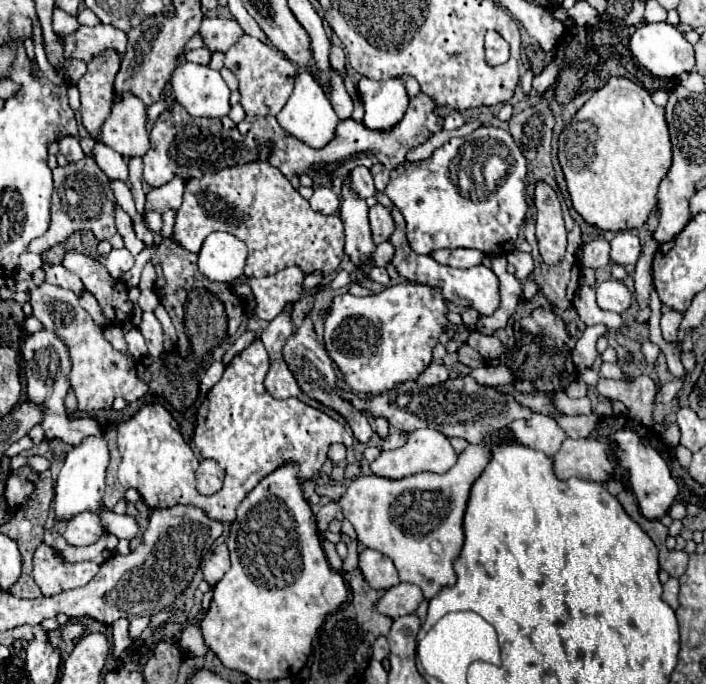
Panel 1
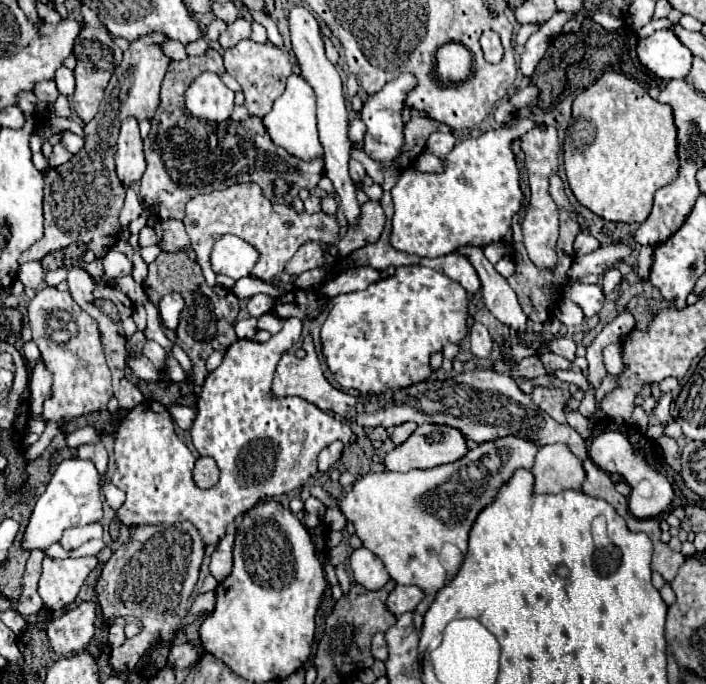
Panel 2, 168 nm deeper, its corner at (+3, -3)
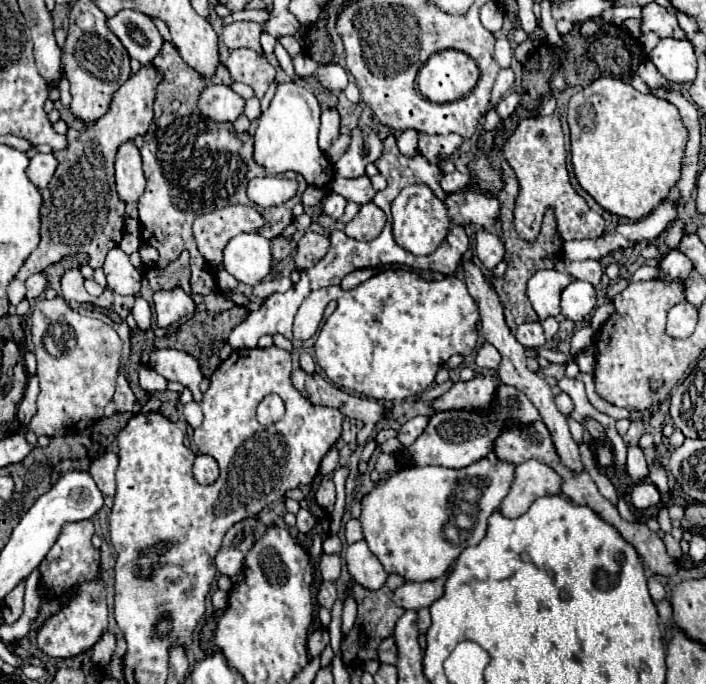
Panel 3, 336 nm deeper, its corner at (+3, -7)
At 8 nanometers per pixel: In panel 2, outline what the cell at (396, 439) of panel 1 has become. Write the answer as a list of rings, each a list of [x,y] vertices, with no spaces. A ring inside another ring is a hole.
[[[404,422],[404,424],[400,424],[400,426],[394,428],[394,434],[392,434],[390,438],[392,438],[392,442],[398,446],[398,444],[406,442],[408,436],[410,436],[414,430],[416,430],[416,424],[414,424],[414,422]]]

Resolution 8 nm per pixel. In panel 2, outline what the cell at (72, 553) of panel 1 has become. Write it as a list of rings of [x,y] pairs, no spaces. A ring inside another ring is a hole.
[[[96,556],[70,560],[44,558],[42,576],[38,582],[38,594],[44,602],[44,608],[56,612],[74,602],[76,594],[80,592],[80,586],[96,564]]]

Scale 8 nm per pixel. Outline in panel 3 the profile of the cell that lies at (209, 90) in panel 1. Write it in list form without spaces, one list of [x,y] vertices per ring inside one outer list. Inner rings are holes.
[[[208,84],[198,98],[198,110],[216,122],[234,122],[244,110],[244,100],[230,86]]]

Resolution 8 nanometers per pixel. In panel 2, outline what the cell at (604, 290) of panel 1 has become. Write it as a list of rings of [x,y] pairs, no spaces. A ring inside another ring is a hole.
[[[570,282],[566,286],[566,296],[582,308],[584,316],[590,318],[594,314],[598,314],[598,310],[604,304],[604,294],[602,288],[598,284],[582,284],[582,282]]]

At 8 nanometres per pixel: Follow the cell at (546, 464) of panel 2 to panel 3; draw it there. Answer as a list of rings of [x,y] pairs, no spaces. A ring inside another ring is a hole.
[[[528,460],[524,464],[518,464],[516,468],[516,480],[510,490],[510,494],[502,500],[500,512],[508,518],[518,518],[528,512],[530,504],[540,496],[560,494],[562,478],[558,472],[554,472],[548,464],[542,464],[540,460]]]

